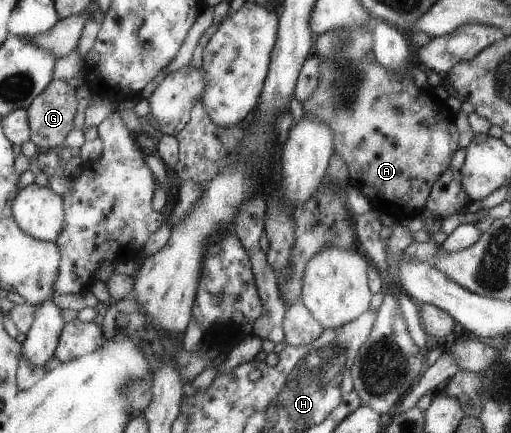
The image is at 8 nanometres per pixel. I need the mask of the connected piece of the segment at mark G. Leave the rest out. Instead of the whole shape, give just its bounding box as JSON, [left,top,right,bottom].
[29,79,80,151]

